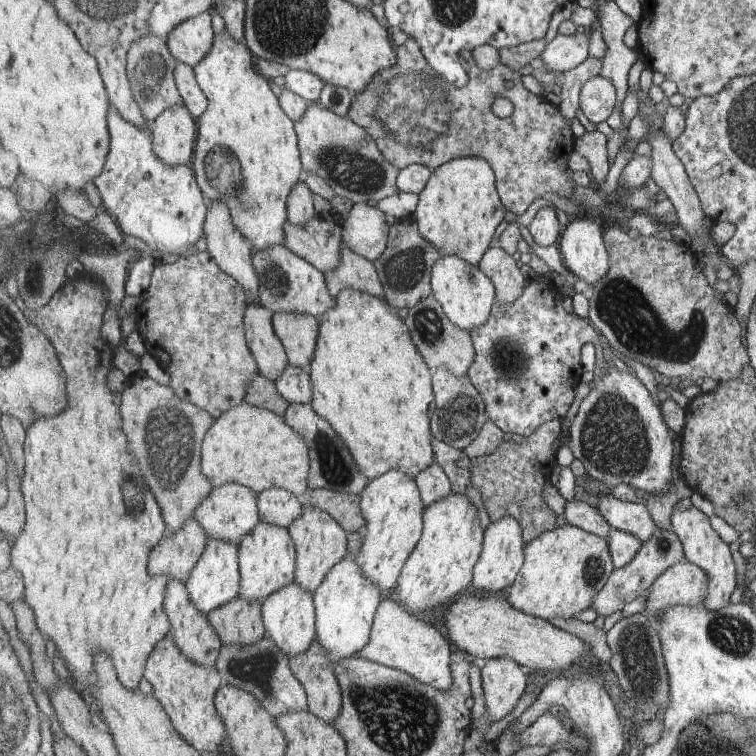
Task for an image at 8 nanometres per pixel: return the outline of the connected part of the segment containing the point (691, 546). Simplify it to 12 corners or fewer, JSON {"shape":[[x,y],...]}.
{"shape":[[697,506],[674,510],[686,561],[709,576],[704,606],[719,612],[736,592],[737,564]]}

